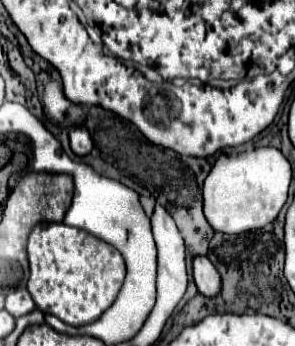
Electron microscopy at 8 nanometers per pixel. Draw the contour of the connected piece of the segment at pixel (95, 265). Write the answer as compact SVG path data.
M38 223L28 239L28 259L28 291L36 307L74 327L96 321L116 299L126 275L124 259L118 249L64 223Z

